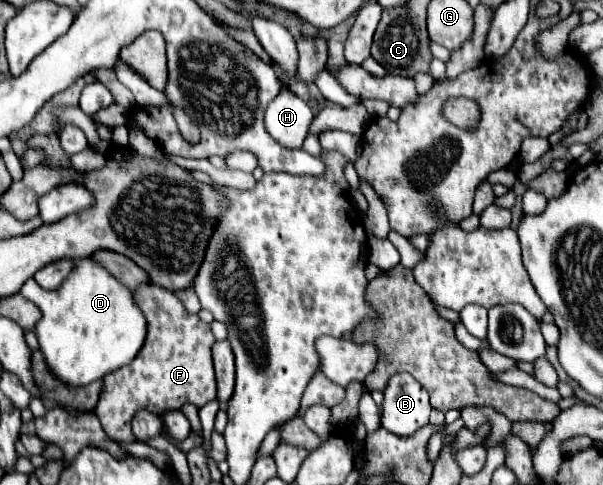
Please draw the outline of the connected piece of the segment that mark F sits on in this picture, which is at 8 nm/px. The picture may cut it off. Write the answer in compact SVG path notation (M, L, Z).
M154 283L142 285L136 293L136 303L146 315L148 335L136 359L104 377L104 389L94 409L106 435L114 441L134 443L130 421L138 409L164 413L180 409L184 403L198 407L216 399L216 379L212 365L212 345L216 343L210 325L198 315L186 311L182 301Z

